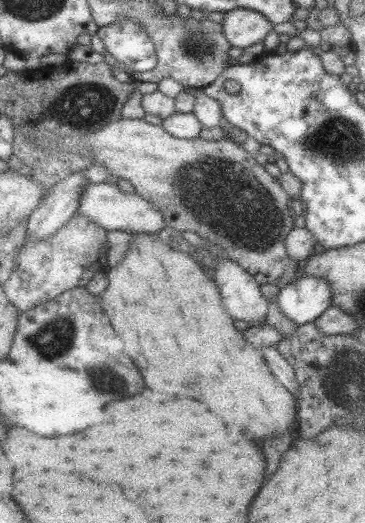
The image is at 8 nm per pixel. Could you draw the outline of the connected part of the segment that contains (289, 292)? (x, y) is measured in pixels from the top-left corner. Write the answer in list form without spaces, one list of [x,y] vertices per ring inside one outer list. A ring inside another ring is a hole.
[[[298,274],[295,280],[283,286],[275,297],[275,304],[279,306],[279,312],[298,326],[313,322],[319,315],[323,314],[331,305],[331,288],[327,282],[316,277],[307,277]]]

